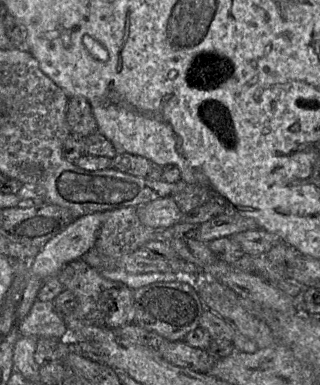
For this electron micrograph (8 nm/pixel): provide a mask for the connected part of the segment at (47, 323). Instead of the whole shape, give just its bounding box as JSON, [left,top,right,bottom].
[16,300,68,338]

